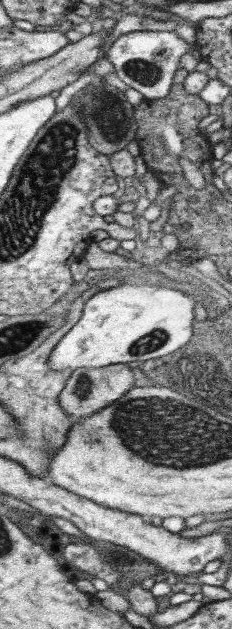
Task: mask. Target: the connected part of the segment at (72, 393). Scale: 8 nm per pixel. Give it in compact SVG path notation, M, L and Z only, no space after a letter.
M111 364L105 367L82 367L72 371L65 387L59 395L59 406L72 417L71 423L76 427L80 419L111 405L135 385L135 375L127 364Z

